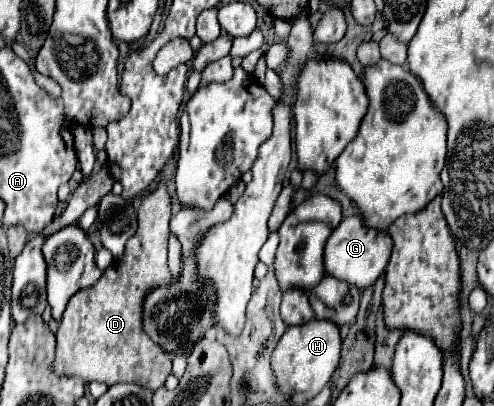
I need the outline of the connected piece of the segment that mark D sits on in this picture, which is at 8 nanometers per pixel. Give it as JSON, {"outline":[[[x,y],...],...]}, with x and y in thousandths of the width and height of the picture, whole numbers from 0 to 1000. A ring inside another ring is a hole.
{"outline":[[[322,458],[306,483],[298,483],[277,517],[277,571],[257,591],[253,626],[209,670],[209,680],[184,709],[156,719],[132,768],[128,788],[115,808],[115,857],[107,916],[123,926],[160,926],[172,946],[209,941],[217,951],[229,946],[281,946],[294,961],[318,961],[334,946],[334,931],[346,921],[350,872],[330,862],[289,818],[289,739],[298,719],[318,714],[326,704],[346,700],[346,675],[338,660],[338,586],[342,586],[342,542],[346,542],[346,488],[334,458]]]}

